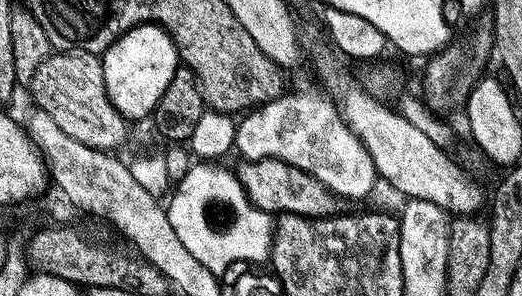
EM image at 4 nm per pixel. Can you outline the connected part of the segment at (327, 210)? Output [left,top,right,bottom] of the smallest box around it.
[236,160,343,219]

